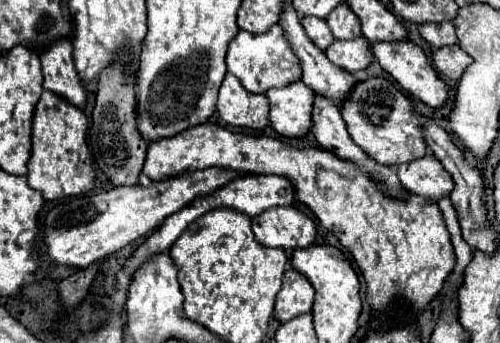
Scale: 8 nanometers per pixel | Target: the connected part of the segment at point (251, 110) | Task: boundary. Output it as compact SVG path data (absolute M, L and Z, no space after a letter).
M229 72L219 88L217 114L231 126L265 128L269 124L269 100L265 94L247 92Z

